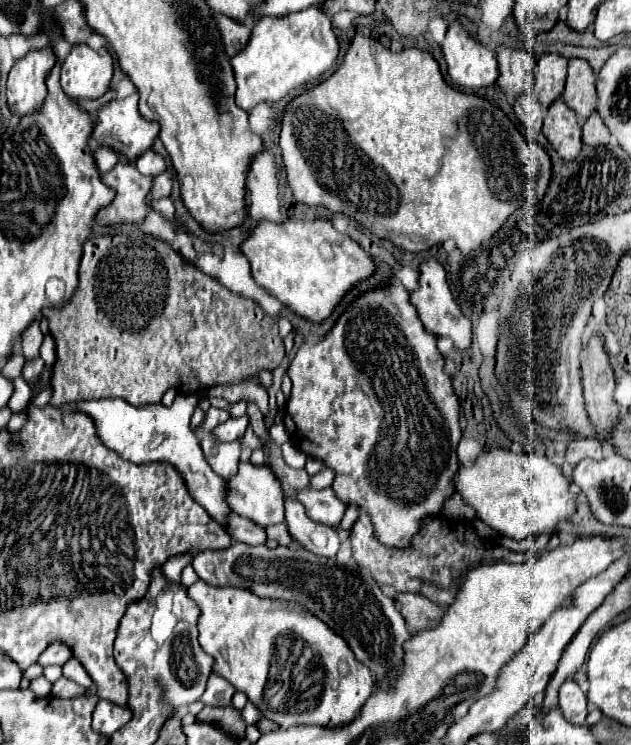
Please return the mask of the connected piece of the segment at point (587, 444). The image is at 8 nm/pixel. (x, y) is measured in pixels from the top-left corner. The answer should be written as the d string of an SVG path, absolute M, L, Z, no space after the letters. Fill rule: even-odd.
M574 439L574 441L570 441L570 445L566 449L568 465L574 469L586 457L600 461L604 457L602 455L602 443L594 441L594 439Z

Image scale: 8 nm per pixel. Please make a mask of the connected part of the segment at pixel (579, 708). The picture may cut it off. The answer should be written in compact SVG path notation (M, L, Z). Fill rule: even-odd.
M572 679L564 681L558 689L558 705L564 711L564 717L574 725L584 725L586 721L586 693Z

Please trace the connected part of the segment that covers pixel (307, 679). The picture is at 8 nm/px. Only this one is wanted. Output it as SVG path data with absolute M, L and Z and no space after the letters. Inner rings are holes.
M196 581L192 587L188 587L188 595L202 609L198 641L200 647L216 659L214 673L230 681L236 691L246 693L248 701L252 701L262 715L274 721L280 729L288 729L292 725L338 727L354 719L372 693L374 683L368 667L364 667L364 663L352 655L352 649L340 635L336 635L324 621L316 619L308 609L300 607L300 603L262 599L238 587L212 587L204 581Z

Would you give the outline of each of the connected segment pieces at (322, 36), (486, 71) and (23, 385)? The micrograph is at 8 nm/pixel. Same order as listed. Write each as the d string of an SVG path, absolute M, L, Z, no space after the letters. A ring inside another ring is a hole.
M320 5L308 7L308 11L300 11L296 15L288 15L288 19L276 19L276 23L272 23L272 19L260 19L260 23L254 23L246 47L230 59L230 65L234 69L234 79L238 85L236 105L244 111L250 111L262 101L280 101L292 89L306 85L318 79L328 69L332 69L336 63L336 57L338 57L338 39L332 31L330 17L324 15Z
M460 23L450 25L442 51L448 63L448 73L456 85L480 89L496 83L500 75L496 53L468 37Z
M22 377L14 379L14 393L12 393L10 401L8 401L8 409L12 413L22 413L30 399L32 399L32 391L30 391L28 383Z

